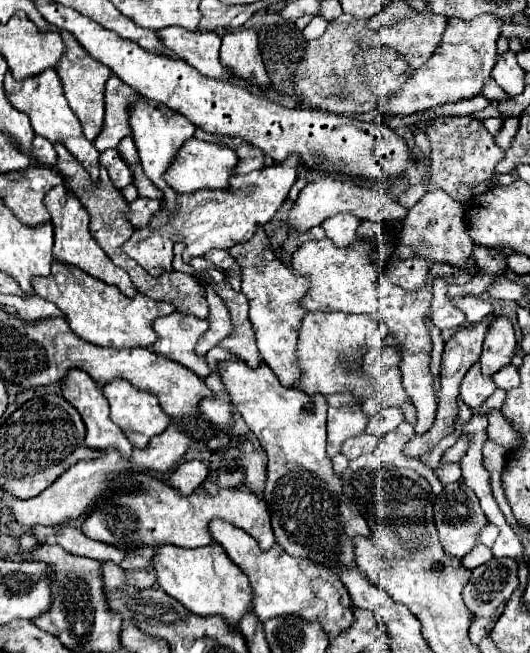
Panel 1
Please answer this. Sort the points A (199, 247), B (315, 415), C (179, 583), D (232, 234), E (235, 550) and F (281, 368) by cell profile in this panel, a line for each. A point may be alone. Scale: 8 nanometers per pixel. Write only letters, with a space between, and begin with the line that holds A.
A D
B
C
E
F

